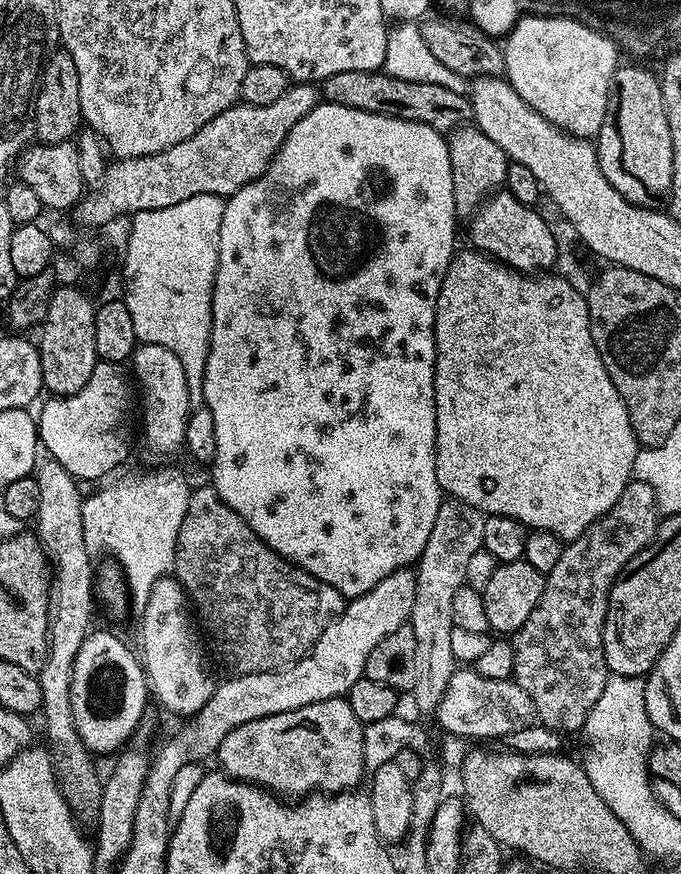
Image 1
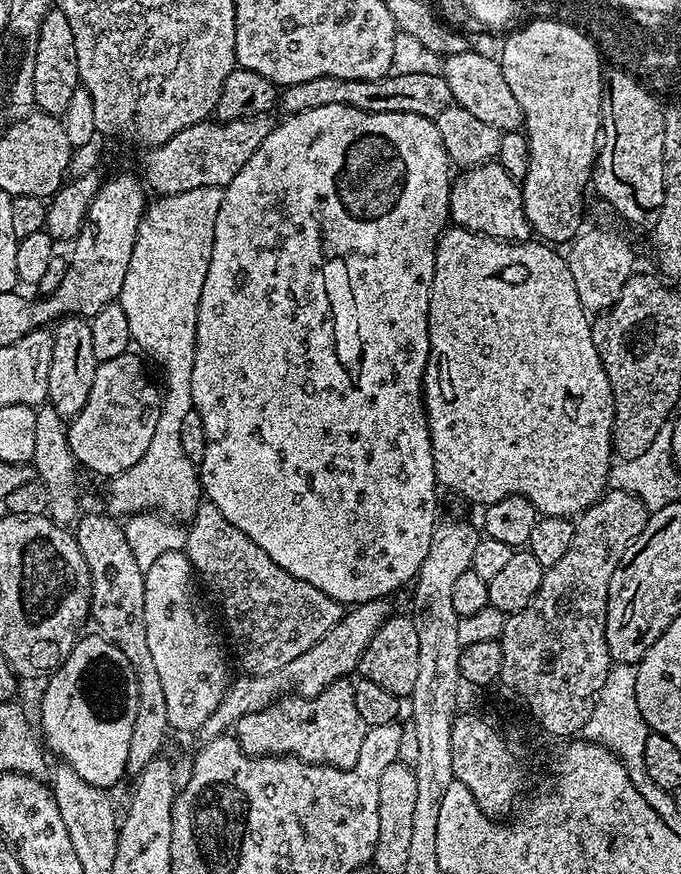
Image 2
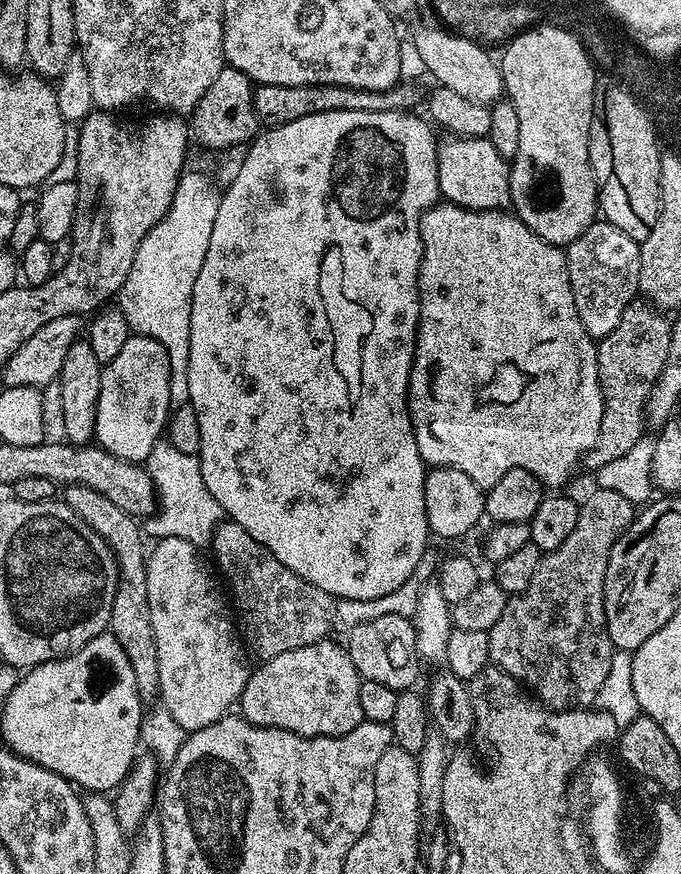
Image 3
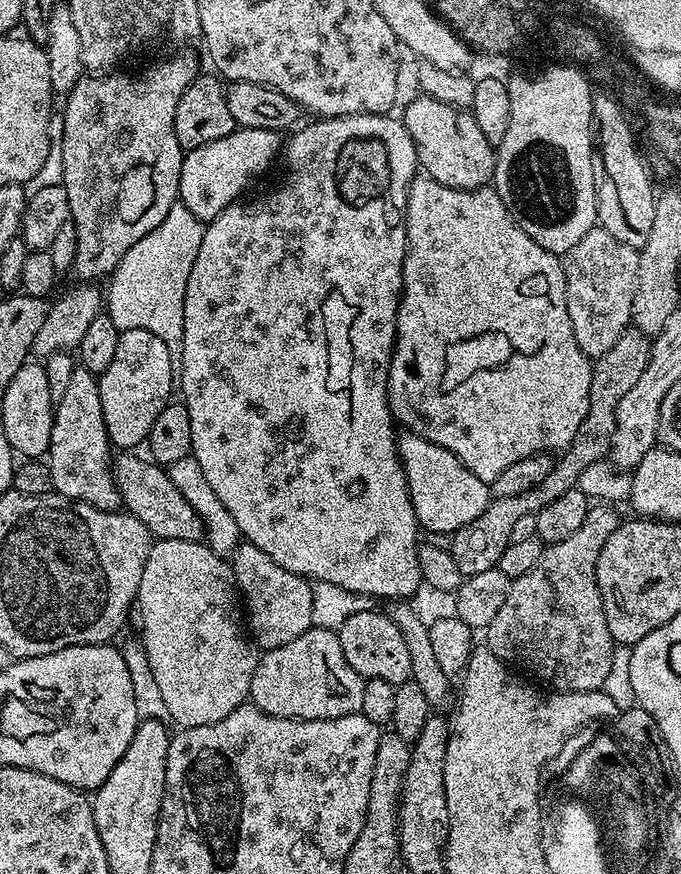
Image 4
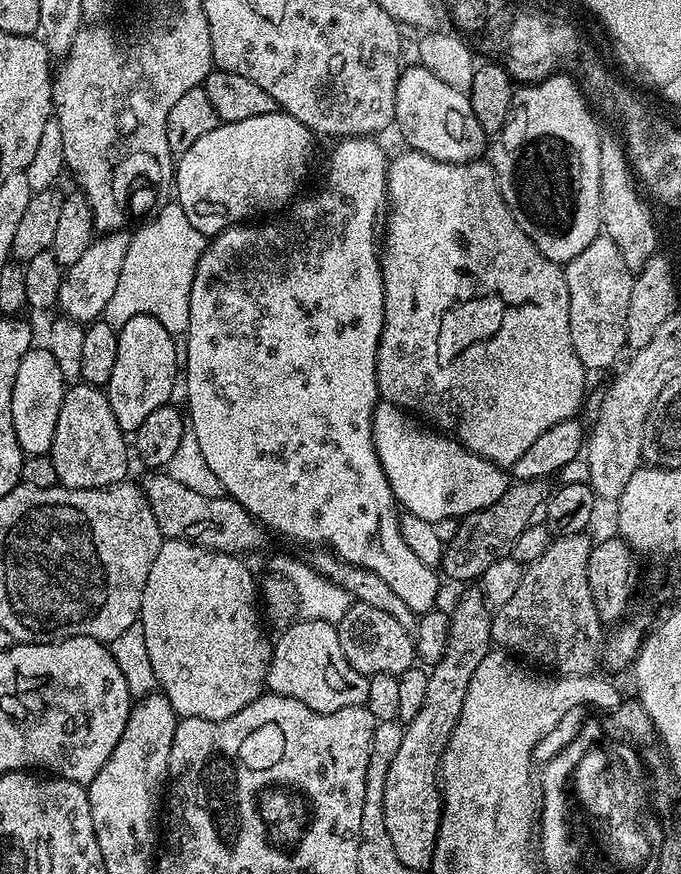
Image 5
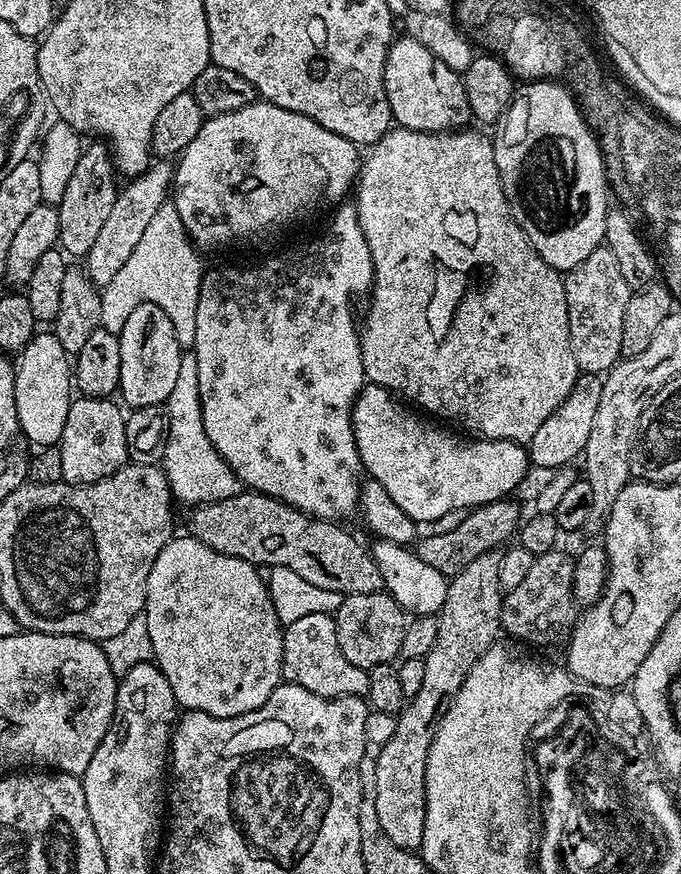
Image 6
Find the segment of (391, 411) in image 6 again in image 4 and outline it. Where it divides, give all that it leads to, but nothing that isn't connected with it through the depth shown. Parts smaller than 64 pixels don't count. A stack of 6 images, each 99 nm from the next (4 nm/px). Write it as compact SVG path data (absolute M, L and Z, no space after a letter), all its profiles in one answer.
M404 434L399 437L398 451L408 479L408 493L416 522L421 529L455 534L487 510L490 503L489 485L468 470L457 456L450 454L450 450L421 436Z

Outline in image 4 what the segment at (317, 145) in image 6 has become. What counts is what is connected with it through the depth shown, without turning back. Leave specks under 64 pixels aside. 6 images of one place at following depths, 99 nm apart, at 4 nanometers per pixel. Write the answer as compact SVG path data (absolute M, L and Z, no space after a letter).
M237 127L235 132L226 134L226 138L218 138L218 142L206 142L206 146L198 146L191 149L185 155L180 171L180 195L179 203L184 204L202 221L209 221L215 218L219 212L226 210L232 204L237 203L245 195L244 192L252 184L255 176L260 176L272 164L272 159L276 156L276 151L281 151L281 133L262 130L261 128L241 128Z

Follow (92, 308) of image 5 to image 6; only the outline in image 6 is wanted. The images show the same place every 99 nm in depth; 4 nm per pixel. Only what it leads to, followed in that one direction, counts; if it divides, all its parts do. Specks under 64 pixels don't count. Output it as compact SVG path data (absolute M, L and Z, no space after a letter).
M153 162L141 176L131 177L125 184L128 185L125 188L123 185L119 189L111 213L103 223L102 230L99 231L98 238L95 239L94 246L90 247L86 257L87 274L97 286L114 282L118 270L122 270L130 254L134 254L134 246L138 246L142 233L153 220L155 212L169 199L170 189L174 184L173 165L168 162Z

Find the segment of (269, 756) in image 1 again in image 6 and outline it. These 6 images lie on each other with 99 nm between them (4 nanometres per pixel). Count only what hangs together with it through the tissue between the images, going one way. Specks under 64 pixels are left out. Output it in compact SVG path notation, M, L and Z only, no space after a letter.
M329 613L306 614L298 622L284 628L284 671L283 679L289 684L297 684L319 696L363 697L368 691L368 672L354 666L342 654L338 646L336 621Z

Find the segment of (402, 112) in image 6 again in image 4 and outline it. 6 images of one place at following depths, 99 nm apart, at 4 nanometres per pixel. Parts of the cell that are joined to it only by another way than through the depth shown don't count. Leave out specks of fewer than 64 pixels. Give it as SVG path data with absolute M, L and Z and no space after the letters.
M423 94L408 104L402 119L410 138L416 144L419 167L447 188L482 188L491 181L496 169L494 145L486 142L471 111L461 110L446 102L438 102Z

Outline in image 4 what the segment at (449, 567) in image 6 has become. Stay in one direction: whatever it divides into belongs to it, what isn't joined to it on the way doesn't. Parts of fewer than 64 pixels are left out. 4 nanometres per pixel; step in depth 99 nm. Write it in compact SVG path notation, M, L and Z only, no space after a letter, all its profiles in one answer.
M628 326L618 338L618 342L615 342L606 354L594 360L590 378L590 410L586 410L586 418L582 418L582 426L578 426L578 434L561 455L565 456L553 463L550 474L546 474L546 478L543 482L538 482L534 490L526 494L514 494L514 498L495 497L483 514L474 518L474 522L459 528L451 537L450 551L458 562L458 570L464 577L482 574L482 570L497 567L502 558L502 550L506 550L506 546L512 543L511 535L518 520L523 515L540 512L542 506L550 506L554 498L576 487L578 478L582 478L582 470L586 470L586 466L605 459L609 455L616 428L618 404L633 389L635 382L646 370L651 358L651 348L650 337Z

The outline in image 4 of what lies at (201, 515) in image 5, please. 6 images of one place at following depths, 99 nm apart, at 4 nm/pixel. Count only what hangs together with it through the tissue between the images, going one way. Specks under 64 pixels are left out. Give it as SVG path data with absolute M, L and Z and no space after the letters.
M120 454L115 457L112 473L116 475L116 485L121 505L138 522L145 524L156 540L199 540L206 536L206 521L200 513L182 498L178 486L170 482L167 471L161 465L140 454Z

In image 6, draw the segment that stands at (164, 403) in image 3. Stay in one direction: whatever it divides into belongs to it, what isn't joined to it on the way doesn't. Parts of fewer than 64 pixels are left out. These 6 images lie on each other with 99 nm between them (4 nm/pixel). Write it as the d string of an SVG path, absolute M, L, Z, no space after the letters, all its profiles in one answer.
M143 304L126 318L126 326L118 333L122 350L122 370L119 391L124 392L123 403L129 409L164 404L170 398L178 379L182 349L174 334L174 322L166 318L162 306Z

